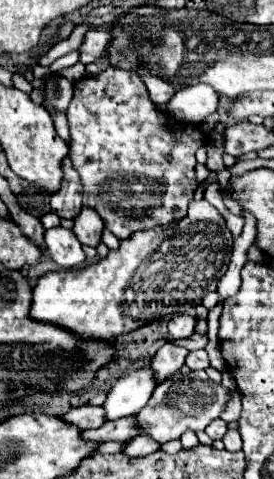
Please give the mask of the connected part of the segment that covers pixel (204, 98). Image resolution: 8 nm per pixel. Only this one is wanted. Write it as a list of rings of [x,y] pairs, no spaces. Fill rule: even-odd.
[[[200,83],[192,87],[182,87],[168,101],[168,113],[180,123],[198,125],[206,119],[206,115],[214,113],[218,107],[218,95],[212,87]]]

